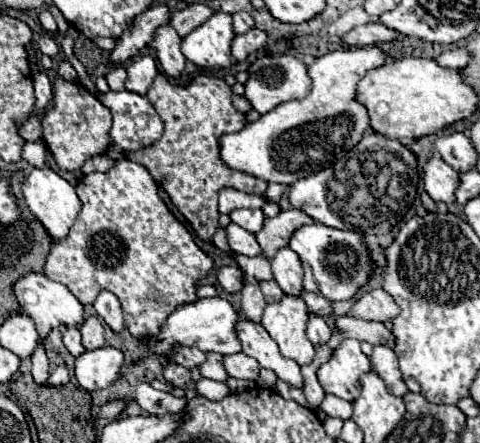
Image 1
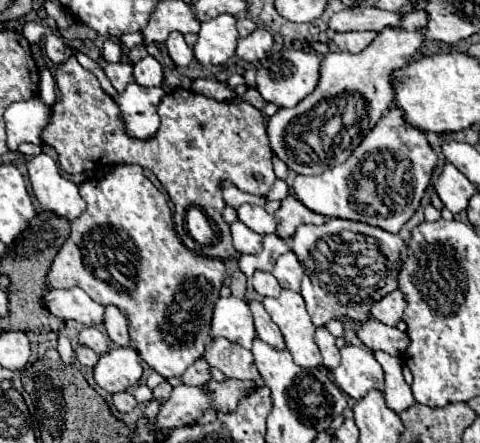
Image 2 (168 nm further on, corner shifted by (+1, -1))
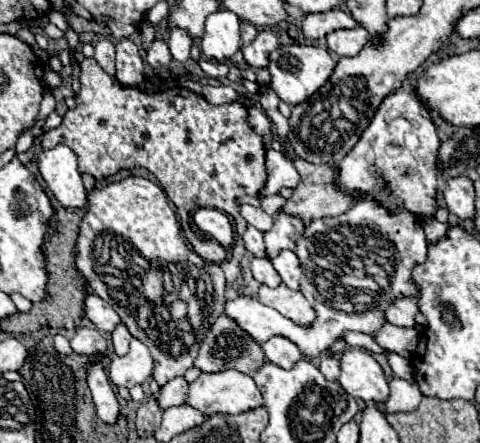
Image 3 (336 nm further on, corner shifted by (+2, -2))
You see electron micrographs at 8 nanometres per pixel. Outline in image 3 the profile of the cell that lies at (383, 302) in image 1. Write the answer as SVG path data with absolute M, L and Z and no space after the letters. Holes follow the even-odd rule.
M399 297L385 309L385 319L397 327L413 327L415 313L419 311L413 303L413 297Z

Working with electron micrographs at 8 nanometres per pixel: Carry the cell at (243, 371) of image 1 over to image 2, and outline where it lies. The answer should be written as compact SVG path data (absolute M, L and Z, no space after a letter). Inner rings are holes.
M214 338L204 350L204 360L210 366L224 372L228 378L238 378L238 380L256 378L252 352L236 342L228 342L226 338Z

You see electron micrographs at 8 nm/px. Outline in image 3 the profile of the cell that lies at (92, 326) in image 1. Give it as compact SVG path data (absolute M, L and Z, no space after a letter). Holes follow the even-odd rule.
M81 327L71 339L71 347L79 355L101 355L107 351L107 341L93 327Z

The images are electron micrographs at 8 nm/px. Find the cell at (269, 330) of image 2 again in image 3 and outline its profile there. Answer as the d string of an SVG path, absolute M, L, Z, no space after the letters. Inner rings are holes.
M281 335L271 337L261 347L263 347L267 359L271 363L283 367L283 369L291 369L303 357L303 353L299 351L299 347L293 341L289 341L287 337L281 337Z

